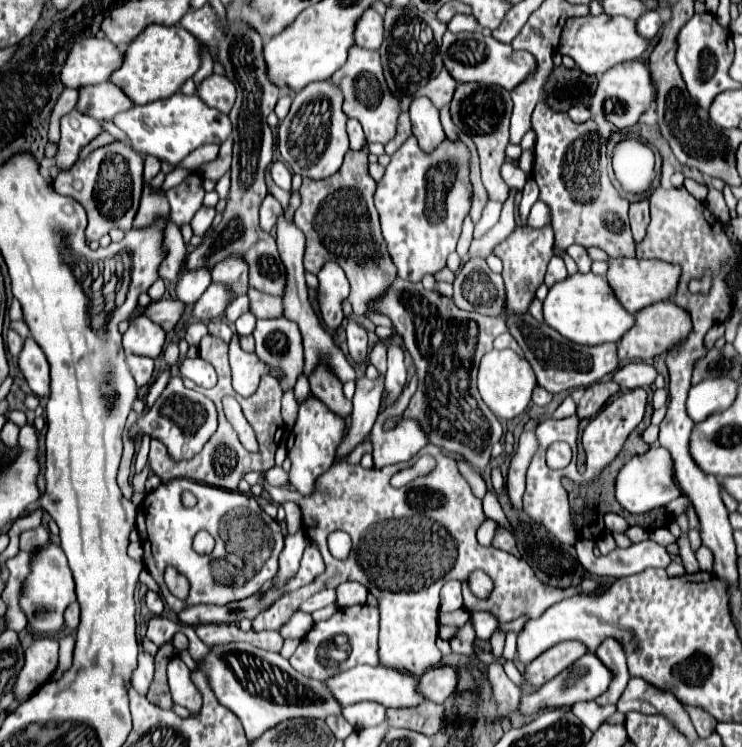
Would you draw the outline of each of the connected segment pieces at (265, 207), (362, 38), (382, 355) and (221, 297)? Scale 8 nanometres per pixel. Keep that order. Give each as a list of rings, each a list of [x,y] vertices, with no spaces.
[[[270,195],[264,199],[262,207],[260,207],[260,227],[268,233],[272,233],[274,225],[276,225],[276,215],[282,213],[282,207],[276,199],[272,199]]]
[[[368,9],[356,25],[356,33],[354,33],[356,45],[378,51],[378,47],[382,47],[382,35],[384,35],[382,15],[378,15],[374,9]]]
[[[376,343],[372,353],[370,353],[370,363],[380,371],[386,373],[386,345],[384,343]]]
[[[212,283],[206,293],[194,303],[194,317],[210,323],[212,319],[224,315],[226,307],[230,305],[230,291],[226,291],[226,287],[218,287],[218,283]]]

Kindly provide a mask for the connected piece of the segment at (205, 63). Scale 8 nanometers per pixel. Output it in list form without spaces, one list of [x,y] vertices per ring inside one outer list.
[[[204,49],[204,53],[202,53],[202,67],[196,71],[196,75],[194,75],[194,83],[198,85],[198,83],[202,83],[202,79],[206,79],[206,75],[214,75],[214,63],[212,63],[212,59],[210,59],[210,53],[208,53],[208,49]]]

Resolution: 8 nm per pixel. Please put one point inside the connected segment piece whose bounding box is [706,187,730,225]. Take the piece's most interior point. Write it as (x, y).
(715, 201)

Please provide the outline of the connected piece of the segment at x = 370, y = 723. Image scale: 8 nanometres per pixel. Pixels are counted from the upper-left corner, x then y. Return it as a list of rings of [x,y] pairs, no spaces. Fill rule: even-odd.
[[[356,703],[350,707],[344,707],[344,717],[354,729],[364,729],[364,727],[374,727],[386,721],[386,707],[380,703]]]

